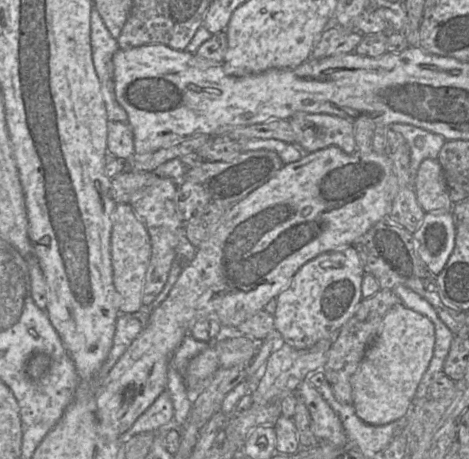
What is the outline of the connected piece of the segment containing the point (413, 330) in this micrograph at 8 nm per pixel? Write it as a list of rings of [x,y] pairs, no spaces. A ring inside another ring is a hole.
[[[402,303],[394,305],[385,315],[382,326],[367,348],[363,359],[351,378],[352,405],[357,416],[370,425],[384,425],[408,415],[416,389],[433,356],[435,329],[432,322]]]

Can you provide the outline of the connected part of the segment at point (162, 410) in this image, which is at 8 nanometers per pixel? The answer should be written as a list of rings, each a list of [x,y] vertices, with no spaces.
[[[163,391],[155,401],[133,423],[131,428],[121,437],[122,443],[136,434],[157,431],[173,419],[174,409],[172,400],[167,391]]]

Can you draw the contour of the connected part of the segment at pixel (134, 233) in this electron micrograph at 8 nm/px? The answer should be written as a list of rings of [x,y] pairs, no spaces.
[[[129,203],[116,204],[112,213],[110,239],[113,284],[120,296],[120,313],[134,313],[140,310],[142,288],[151,256],[151,242],[143,221],[135,214]]]

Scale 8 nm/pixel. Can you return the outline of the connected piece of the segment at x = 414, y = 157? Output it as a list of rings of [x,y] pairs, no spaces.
[[[394,123],[390,125],[390,128],[395,132],[400,133],[409,146],[409,174],[411,181],[414,181],[415,188],[415,179],[420,164],[425,159],[437,159],[446,140],[438,134],[434,134],[410,124]]]

